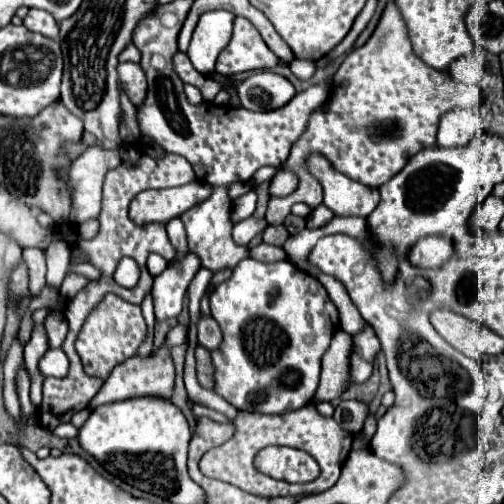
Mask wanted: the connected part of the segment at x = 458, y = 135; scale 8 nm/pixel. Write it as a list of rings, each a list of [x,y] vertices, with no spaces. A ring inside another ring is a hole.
[[[480,108],[450,110],[448,112],[448,122],[446,122],[446,116],[442,116],[442,120],[440,120],[438,146],[444,146],[444,148],[464,146],[482,128],[484,128],[484,116],[482,116]]]

